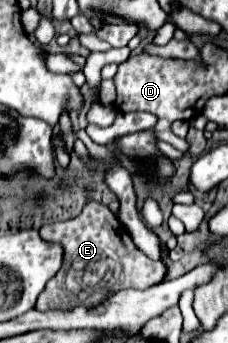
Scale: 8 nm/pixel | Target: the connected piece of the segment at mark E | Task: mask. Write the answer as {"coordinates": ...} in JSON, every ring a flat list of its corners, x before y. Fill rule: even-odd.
{"coordinates":[[90,200,86,208,72,220,66,222,50,222,40,228,40,236,48,242,62,242,66,256,62,270,46,284,42,294,38,296,36,308,38,310,70,310,74,306,94,306,94,302,102,302,106,294,114,294,114,290,122,288,150,288,152,284,160,284,162,276,166,274,166,266,162,260,150,260,142,250,138,250,128,234,128,230,122,226,122,222,108,210,108,206,98,204]]}

